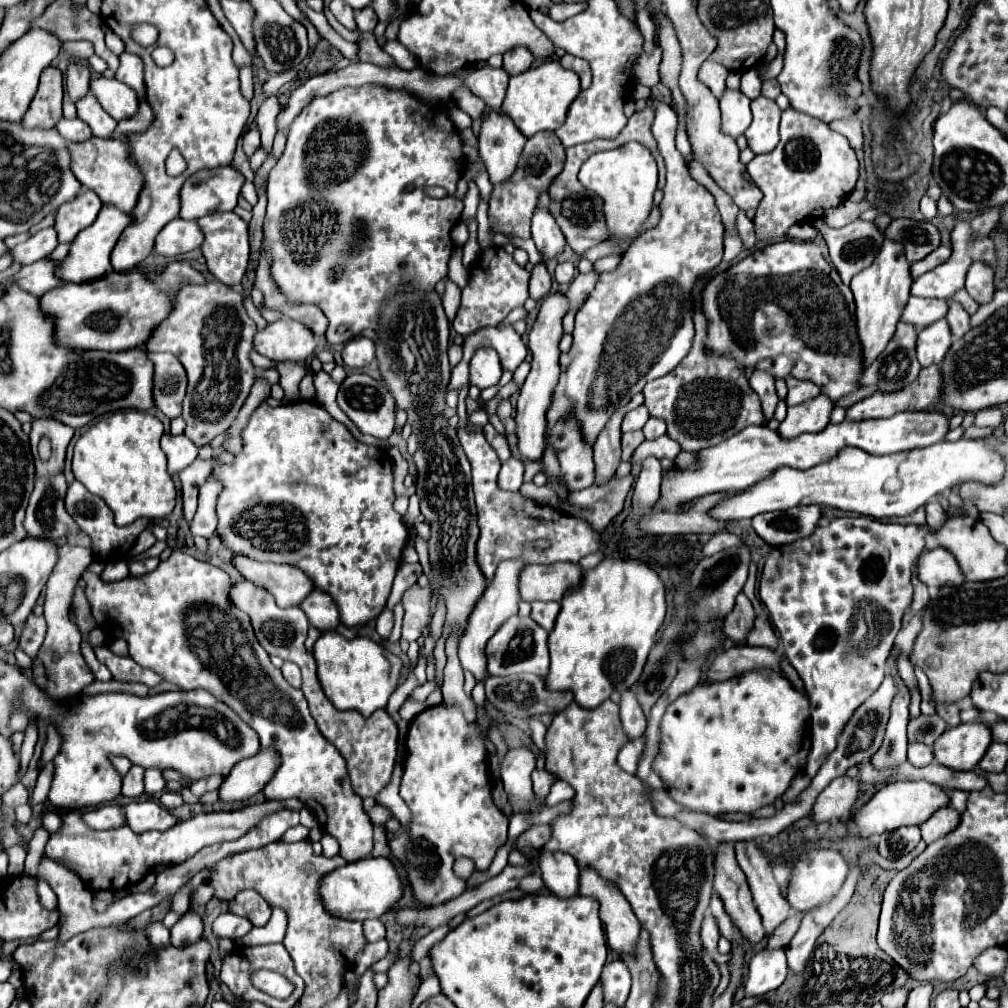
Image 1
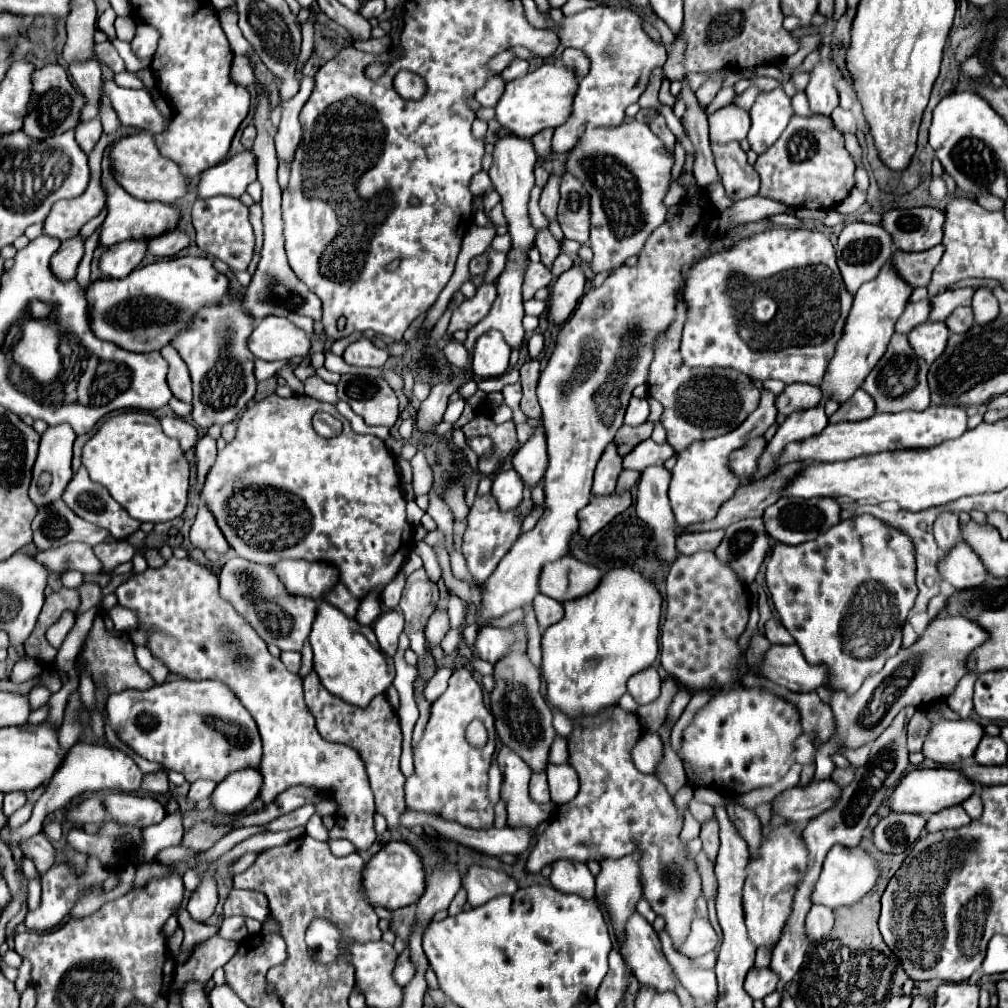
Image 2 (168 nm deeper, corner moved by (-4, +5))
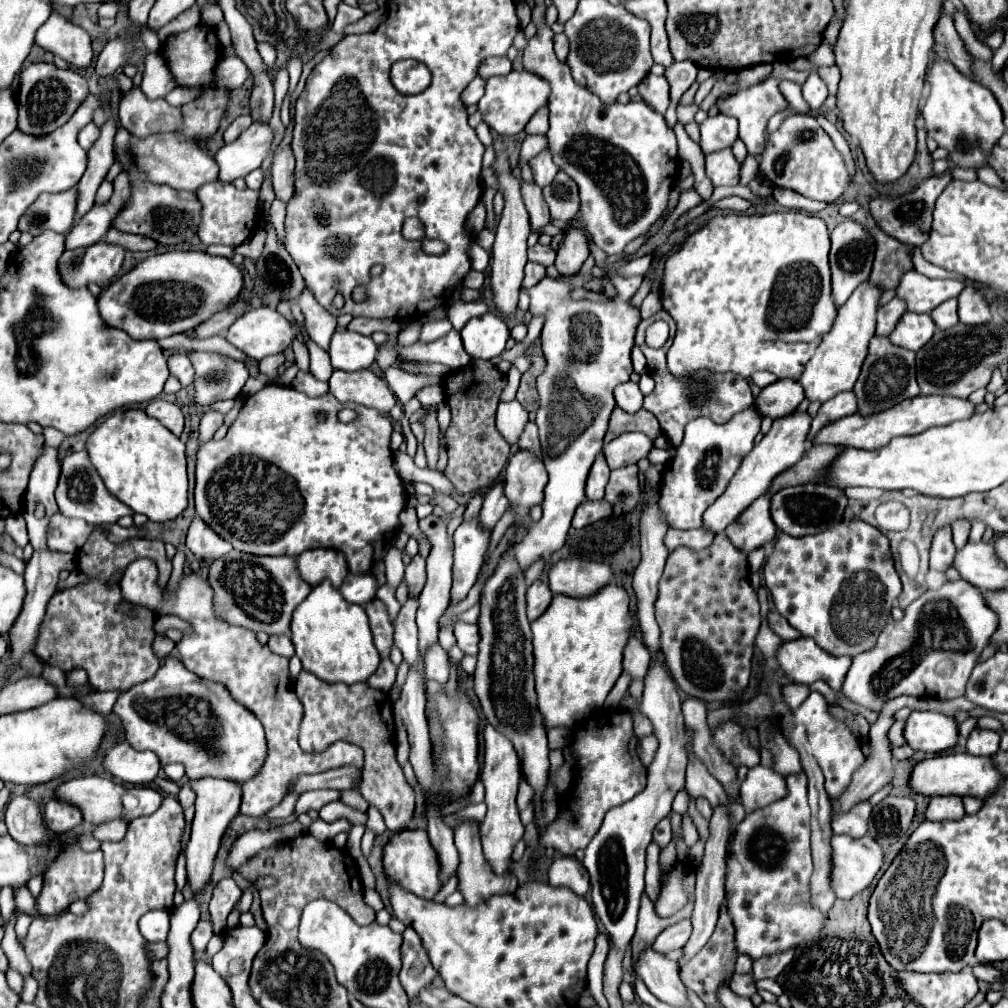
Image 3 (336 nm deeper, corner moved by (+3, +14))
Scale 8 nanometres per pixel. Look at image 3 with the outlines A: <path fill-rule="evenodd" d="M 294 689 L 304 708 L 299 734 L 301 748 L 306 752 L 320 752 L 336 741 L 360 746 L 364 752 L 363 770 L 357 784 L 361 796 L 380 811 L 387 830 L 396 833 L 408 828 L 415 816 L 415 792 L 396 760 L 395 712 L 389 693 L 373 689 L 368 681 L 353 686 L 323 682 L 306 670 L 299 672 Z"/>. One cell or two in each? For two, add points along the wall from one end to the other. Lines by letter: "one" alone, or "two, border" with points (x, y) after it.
A: one

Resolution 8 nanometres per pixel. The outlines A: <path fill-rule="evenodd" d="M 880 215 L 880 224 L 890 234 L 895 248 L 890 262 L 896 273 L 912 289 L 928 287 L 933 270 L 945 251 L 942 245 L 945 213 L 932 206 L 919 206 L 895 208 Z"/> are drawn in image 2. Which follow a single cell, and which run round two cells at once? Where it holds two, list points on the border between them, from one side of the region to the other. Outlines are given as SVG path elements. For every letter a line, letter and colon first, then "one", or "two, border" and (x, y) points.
A: two, border (941, 244), (939, 243), (919, 251), (895, 249)

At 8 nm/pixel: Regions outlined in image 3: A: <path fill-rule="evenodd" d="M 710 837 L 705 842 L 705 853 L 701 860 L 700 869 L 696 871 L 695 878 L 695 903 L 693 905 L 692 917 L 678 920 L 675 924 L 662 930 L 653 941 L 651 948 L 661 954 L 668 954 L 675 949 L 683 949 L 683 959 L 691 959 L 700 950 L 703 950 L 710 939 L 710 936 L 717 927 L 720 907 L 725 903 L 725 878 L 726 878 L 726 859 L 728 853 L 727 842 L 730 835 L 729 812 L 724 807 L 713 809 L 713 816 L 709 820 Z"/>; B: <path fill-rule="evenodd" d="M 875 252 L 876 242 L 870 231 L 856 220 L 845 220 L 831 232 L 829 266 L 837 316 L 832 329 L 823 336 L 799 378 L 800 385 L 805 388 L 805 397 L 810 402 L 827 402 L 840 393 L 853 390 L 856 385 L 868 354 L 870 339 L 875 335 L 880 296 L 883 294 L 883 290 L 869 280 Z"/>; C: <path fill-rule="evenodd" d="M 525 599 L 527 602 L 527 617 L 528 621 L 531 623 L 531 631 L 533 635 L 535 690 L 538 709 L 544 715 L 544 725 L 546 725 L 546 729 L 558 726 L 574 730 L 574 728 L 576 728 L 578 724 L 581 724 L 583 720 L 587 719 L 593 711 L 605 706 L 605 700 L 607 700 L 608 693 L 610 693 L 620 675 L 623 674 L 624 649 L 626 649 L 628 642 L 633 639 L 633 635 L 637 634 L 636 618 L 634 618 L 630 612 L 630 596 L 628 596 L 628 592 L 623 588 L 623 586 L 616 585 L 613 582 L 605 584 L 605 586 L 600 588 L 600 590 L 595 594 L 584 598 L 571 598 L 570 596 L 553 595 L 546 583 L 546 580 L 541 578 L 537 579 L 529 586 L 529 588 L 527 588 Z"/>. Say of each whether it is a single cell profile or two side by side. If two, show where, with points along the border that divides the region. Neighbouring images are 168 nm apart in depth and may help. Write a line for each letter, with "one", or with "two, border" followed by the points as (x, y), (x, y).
A: two, border (691, 918), (691, 933), (683, 949)
B: two, border (868, 279), (863, 281), (837, 307)
C: two, border (553, 595), (551, 602), (545, 610), (530, 622)

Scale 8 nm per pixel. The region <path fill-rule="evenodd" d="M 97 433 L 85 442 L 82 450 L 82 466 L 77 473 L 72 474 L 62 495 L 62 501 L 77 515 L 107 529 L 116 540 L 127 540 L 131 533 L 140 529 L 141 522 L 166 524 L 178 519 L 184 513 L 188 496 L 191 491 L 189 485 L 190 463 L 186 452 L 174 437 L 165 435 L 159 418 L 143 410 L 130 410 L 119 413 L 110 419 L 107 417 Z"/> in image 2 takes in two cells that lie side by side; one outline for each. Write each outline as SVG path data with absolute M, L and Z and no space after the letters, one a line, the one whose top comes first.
M130 410L106 420L97 433L93 431L93 436L85 442L82 450L82 466L87 468L90 479L106 487L115 502L137 521L156 525L178 519L185 511L192 489L189 485L190 463L179 441L165 435L159 418L150 412Z
M85 466L79 467L77 473L72 474L71 482L63 492L62 501L75 515L102 527L102 529L107 529L116 540L127 540L131 533L133 534L140 529L141 522L127 514L126 509L115 502L106 487L92 481Z

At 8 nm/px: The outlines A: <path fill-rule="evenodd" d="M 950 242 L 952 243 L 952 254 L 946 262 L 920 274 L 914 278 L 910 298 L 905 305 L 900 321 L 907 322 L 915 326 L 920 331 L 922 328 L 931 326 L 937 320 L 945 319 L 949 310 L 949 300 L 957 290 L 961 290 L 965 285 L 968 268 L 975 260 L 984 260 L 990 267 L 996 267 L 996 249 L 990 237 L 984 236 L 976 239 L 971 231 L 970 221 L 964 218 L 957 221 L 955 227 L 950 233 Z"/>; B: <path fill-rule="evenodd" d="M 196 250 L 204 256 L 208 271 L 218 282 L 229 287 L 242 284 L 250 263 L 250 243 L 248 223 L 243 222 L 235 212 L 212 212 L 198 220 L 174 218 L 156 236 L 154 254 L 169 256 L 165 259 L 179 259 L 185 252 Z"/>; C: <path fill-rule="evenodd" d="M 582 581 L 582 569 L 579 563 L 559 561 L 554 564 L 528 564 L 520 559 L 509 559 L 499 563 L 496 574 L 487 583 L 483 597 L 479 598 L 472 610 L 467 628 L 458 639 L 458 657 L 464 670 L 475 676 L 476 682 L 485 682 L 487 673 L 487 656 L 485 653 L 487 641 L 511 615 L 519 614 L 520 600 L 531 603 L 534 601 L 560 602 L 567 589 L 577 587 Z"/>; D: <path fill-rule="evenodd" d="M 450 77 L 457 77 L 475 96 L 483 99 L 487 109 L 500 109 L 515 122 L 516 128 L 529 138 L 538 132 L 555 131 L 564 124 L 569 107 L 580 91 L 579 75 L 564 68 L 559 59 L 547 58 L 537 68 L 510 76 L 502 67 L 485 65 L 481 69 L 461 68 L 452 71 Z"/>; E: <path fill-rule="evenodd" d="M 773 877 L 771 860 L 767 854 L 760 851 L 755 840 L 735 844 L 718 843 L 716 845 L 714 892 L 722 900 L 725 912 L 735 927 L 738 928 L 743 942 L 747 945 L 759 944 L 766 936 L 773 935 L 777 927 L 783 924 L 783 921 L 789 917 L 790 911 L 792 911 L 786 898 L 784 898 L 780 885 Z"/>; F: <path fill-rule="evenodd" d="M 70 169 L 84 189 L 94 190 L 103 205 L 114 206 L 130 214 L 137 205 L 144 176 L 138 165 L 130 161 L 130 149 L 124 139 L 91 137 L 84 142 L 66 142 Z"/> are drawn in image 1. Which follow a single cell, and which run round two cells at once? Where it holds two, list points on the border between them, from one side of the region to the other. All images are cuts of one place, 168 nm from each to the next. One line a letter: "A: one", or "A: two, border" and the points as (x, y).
A: two, border (910, 295), (929, 297), (948, 300)
B: two, border (196, 220), (203, 235), (203, 241), (200, 244), (199, 250)
C: two, border (525, 564), (517, 578), (517, 590), (520, 599)
D: two, border (510, 76), (507, 80), (505, 95), (500, 108)
E: two, border (734, 844), (736, 862), (746, 878), (766, 935)
F: one

